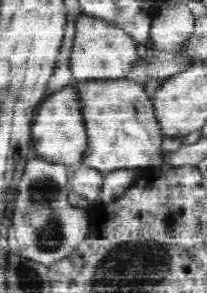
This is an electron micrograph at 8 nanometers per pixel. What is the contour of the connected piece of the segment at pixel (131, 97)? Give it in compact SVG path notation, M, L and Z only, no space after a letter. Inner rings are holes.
M134 78L79 81L85 102L89 149L84 163L106 174L120 167L157 167L165 163L165 134L158 119L154 98Z

